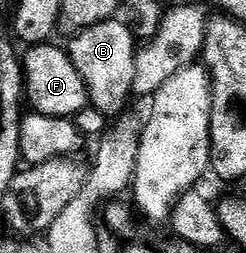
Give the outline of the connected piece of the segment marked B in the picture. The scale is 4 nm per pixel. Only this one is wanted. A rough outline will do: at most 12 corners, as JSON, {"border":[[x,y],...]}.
{"border":[[119,18],[71,36],[66,50],[91,106],[124,114],[138,39]]}

